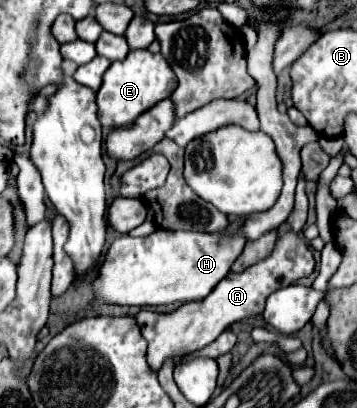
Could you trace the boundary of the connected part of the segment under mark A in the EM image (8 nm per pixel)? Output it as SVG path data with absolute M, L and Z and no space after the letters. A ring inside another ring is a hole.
M281 224L275 250L263 262L245 268L239 276L225 276L211 290L207 298L197 302L185 302L169 314L159 314L151 310L141 310L135 314L135 322L141 328L143 338L149 342L149 350L147 350L149 368L153 372L159 372L167 360L183 358L211 344L223 330L229 328L229 324L261 314L269 294L293 284L299 278L309 276L313 268L315 268L315 260L307 240L303 242L299 234L287 230L287 224Z

